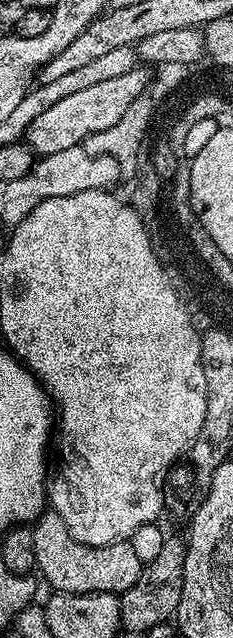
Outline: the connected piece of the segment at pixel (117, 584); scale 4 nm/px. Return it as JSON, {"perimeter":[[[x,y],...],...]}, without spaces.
{"perimeter":[[[45,510],[31,525],[34,538],[34,558],[38,572],[44,575],[53,593],[94,594],[95,592],[115,592],[130,590],[140,577],[140,564],[128,542],[111,544],[101,548],[87,548],[66,530],[66,522],[57,512]]]}

